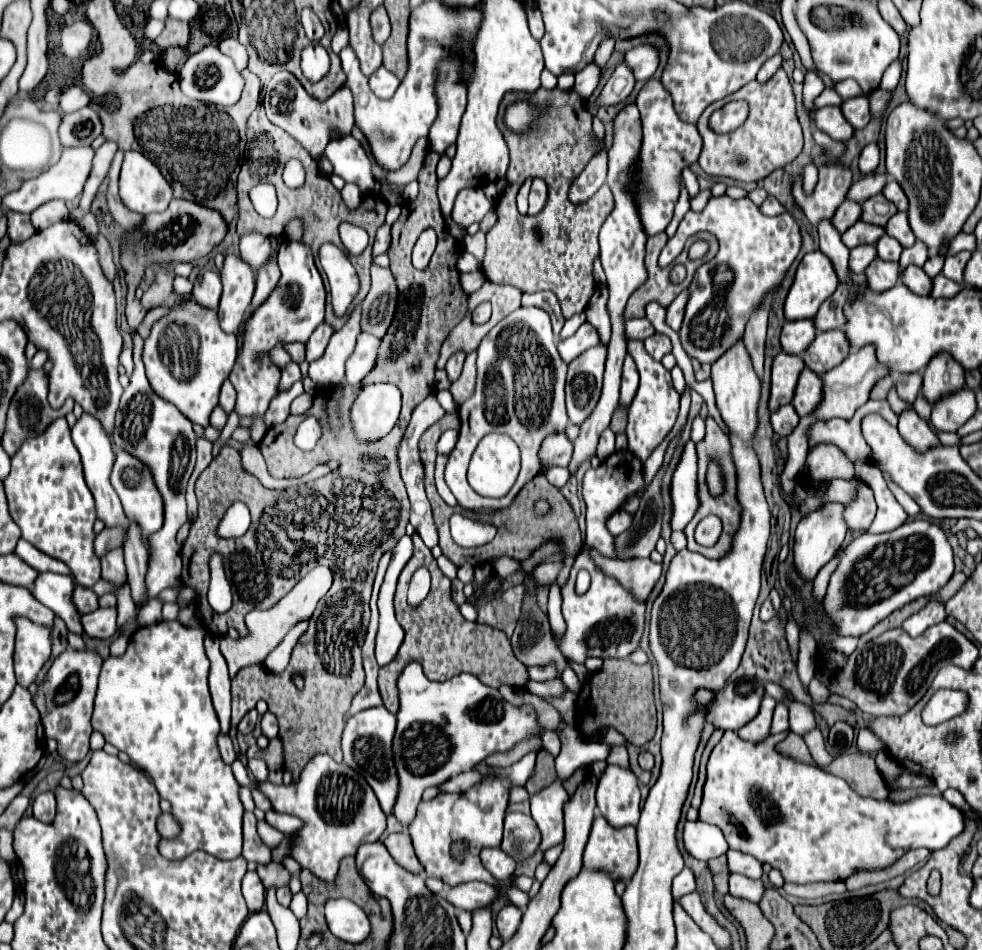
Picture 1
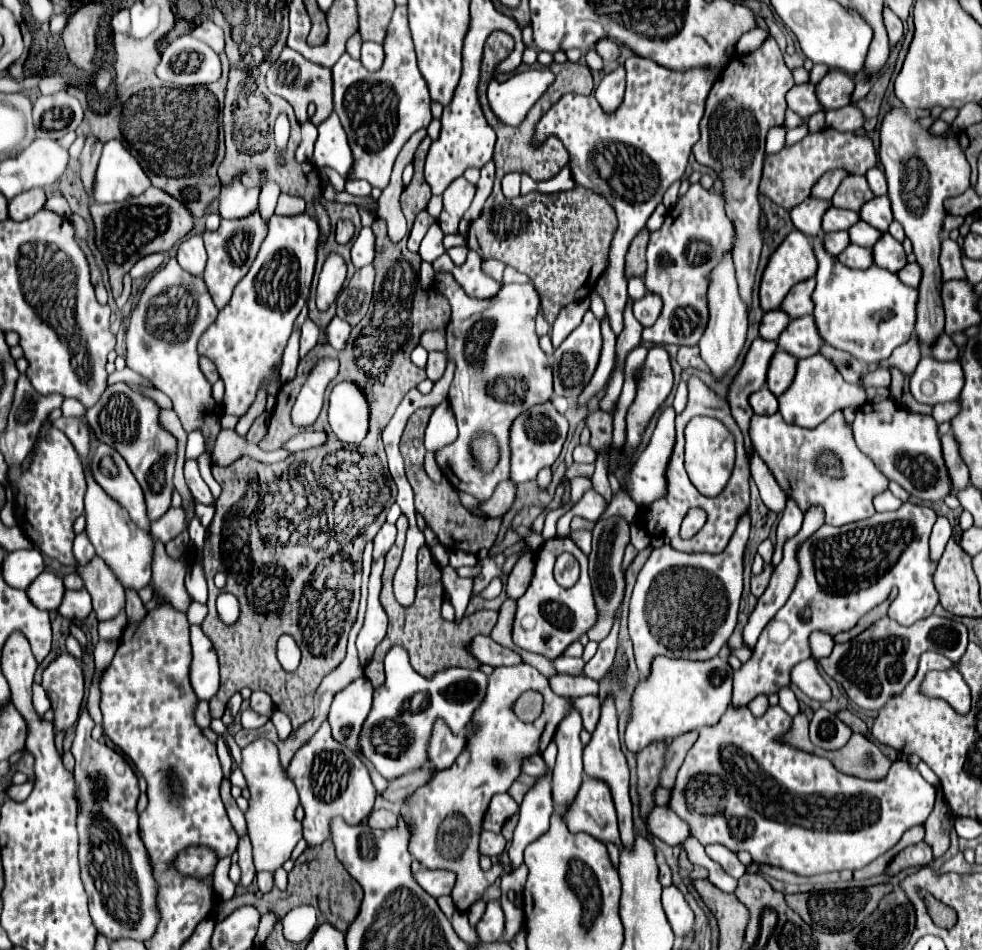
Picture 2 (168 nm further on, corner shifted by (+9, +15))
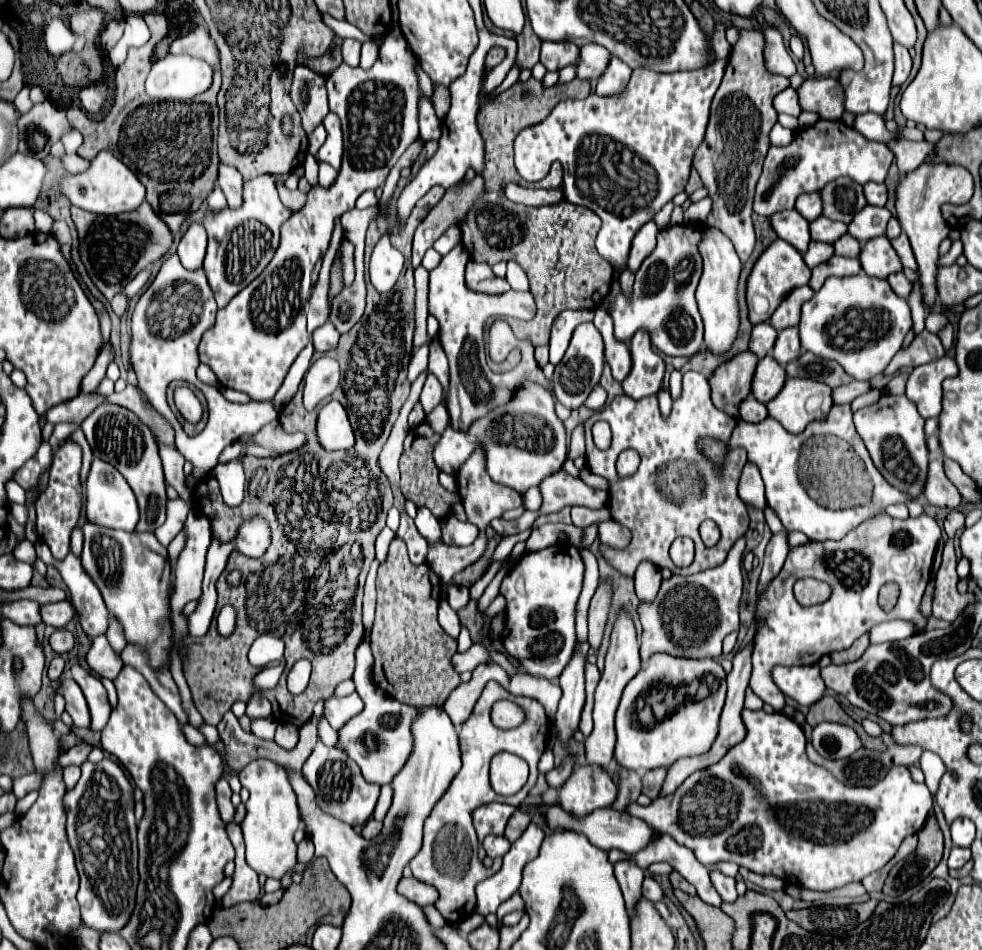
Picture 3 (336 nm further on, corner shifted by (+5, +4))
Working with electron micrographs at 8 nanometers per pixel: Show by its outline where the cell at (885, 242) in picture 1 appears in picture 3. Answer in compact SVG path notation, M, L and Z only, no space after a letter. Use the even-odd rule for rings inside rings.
M841 236L833 246L835 246L835 254L837 256L857 258L859 256L859 248L861 248L861 242L853 240L853 236Z

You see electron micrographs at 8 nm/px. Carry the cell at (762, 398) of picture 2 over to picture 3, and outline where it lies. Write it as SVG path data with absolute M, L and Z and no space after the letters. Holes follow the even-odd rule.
M749 396L747 400L743 400L741 406L739 406L739 418L745 420L745 422L761 422L767 416L769 416L767 406L763 402L755 400L753 396Z

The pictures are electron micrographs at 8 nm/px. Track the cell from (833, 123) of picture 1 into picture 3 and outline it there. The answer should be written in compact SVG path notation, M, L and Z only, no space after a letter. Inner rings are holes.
M787 88L781 94L777 94L775 100L773 100L773 106L781 114L789 114L789 116L795 116L795 118L801 114L799 100L797 100L797 90L795 88Z

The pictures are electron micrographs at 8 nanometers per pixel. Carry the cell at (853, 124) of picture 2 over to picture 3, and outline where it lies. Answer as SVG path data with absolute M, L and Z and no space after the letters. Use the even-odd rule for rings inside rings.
M867 112L857 115L855 118L855 129L869 140L879 140L879 142L887 142L887 140L897 138L899 133L891 133L885 130L885 122L880 115Z

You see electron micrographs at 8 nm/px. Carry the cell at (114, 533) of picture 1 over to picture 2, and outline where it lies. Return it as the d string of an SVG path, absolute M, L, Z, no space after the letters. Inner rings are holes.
M81 533L81 535L75 537L75 541L73 541L73 555L75 555L79 567L87 565L95 557L95 549L91 549L85 533Z

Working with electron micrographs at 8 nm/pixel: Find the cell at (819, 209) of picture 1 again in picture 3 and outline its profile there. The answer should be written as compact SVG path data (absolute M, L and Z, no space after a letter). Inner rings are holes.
M819 120L809 130L797 130L795 140L785 148L769 148L763 164L763 174L757 182L753 210L761 216L795 208L795 200L807 192L823 190L831 180L849 176L859 184L883 182L893 162L893 152L883 142L873 142L841 120Z

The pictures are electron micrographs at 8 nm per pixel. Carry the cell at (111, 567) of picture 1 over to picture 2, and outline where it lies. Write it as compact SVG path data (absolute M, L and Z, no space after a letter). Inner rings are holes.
M93 557L91 565L77 573L83 577L85 587L93 597L93 613L97 621L113 619L125 609L125 591L115 581L111 569L107 569L107 565L99 561L99 557Z

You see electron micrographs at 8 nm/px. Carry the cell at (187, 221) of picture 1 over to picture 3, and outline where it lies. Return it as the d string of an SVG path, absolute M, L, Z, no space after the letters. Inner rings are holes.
M143 202L133 212L117 216L91 214L71 206L71 216L79 230L81 256L87 272L107 300L113 300L113 296L119 294L143 268L163 258L173 244L171 230L167 228L167 224L163 224L163 220L159 220L159 214L155 214L151 204L147 202Z

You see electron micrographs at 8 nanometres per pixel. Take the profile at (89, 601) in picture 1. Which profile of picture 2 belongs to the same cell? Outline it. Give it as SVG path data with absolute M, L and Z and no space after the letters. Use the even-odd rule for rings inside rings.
M43 571L29 587L27 587L27 597L37 609L53 611L59 607L59 601L63 599L63 581L55 577L49 571Z

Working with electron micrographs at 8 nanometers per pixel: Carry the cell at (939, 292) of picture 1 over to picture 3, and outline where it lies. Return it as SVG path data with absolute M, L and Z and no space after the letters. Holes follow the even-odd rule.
M897 272L897 274L889 276L887 282L891 284L891 288L895 290L897 296L901 296L901 298L909 298L909 294L911 294L911 290L913 290L913 284L905 278L903 272Z

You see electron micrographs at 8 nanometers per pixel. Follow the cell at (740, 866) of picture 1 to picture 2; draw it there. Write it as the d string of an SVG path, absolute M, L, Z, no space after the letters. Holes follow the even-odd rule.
M707 845L705 851L707 851L707 855L709 855L715 863L719 863L719 865L723 867L723 871L729 873L731 877L739 879L739 877L745 873L745 865L739 863L739 859L735 857L733 851L723 849L723 845Z

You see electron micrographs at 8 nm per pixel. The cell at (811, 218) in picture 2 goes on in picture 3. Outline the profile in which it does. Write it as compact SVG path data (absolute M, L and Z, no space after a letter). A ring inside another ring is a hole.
M795 210L777 212L771 216L771 224L779 238L793 244L799 252L807 252L809 242L811 242L811 232L809 232L811 222L803 220L803 216L799 216L799 212L795 212Z

